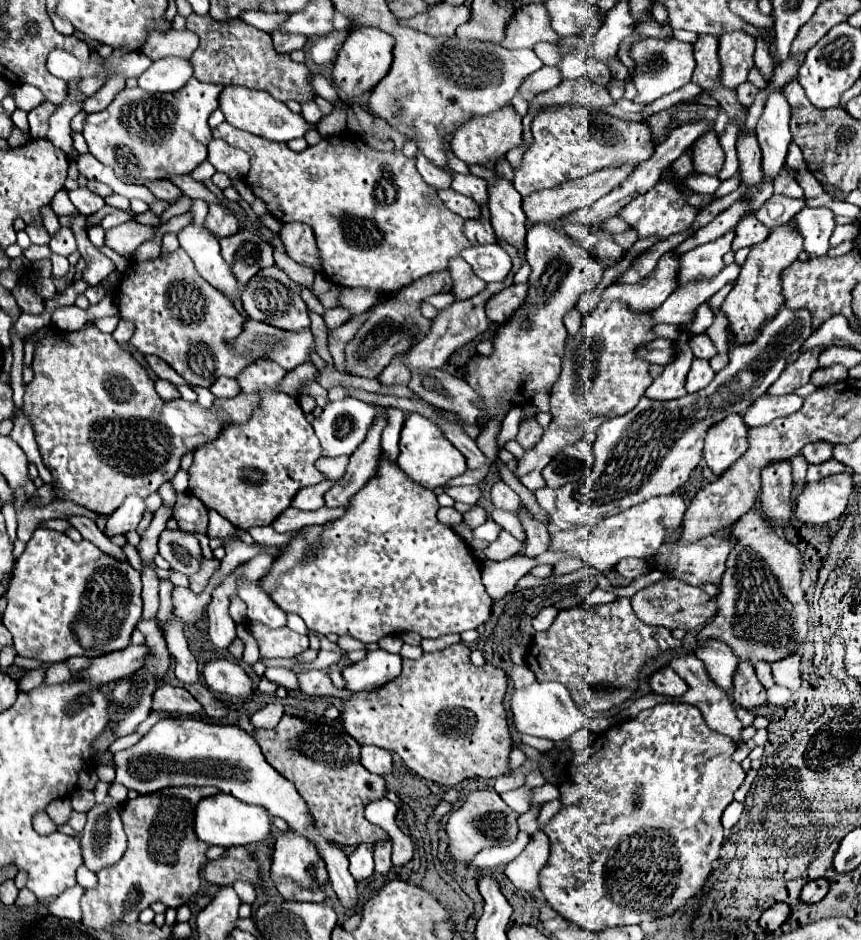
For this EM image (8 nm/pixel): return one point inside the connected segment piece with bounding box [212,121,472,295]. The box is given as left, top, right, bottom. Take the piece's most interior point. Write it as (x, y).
(378, 224)

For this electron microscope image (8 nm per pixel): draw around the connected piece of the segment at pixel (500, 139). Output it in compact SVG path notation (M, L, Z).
M508 103L502 109L488 113L488 115L478 115L470 117L462 127L458 127L452 133L450 147L456 153L458 159L464 163L478 163L486 165L488 161L498 161L504 157L512 147L516 147L522 141L522 117L516 113L516 109Z

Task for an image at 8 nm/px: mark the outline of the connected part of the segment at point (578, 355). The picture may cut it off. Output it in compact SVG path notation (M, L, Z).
M600 301L596 309L584 317L582 331L578 337L566 339L566 353L562 363L560 379L552 385L552 399L550 399L550 411L552 419L556 419L562 427L574 427L592 415L624 415L636 407L644 391L648 389L648 383L652 383L652 377L648 375L648 363L634 357L634 349L642 343L648 343L654 339L650 333L650 319L648 313L632 313L622 305L620 301Z

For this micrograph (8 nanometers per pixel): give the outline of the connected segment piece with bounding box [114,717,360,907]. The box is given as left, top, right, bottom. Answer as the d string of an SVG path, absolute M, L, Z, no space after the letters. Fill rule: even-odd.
M176 717L176 719L164 719L160 723L156 723L136 745L132 745L130 749L118 751L114 755L114 763L116 763L116 783L122 783L128 789L138 791L140 795L150 795L154 791L166 789L166 787L188 787L188 785L196 785L196 787L218 787L220 791L234 795L236 799L244 801L244 803L252 803L252 805L262 805L268 809L268 813L272 813L274 817L282 817L292 831L304 835L306 839L314 841L314 845L320 851L320 857L326 863L328 875L330 875L330 883L332 889L336 891L338 899L342 901L344 907L356 907L360 901L360 895L356 891L356 881L348 871L348 857L346 853L332 843L330 839L326 839L322 835L322 831L316 825L316 819L312 817L312 813L308 811L306 801L300 797L300 793L296 791L294 783L290 783L288 779L284 779L276 769L272 769L266 759L262 757L262 751L258 747L258 743L240 727L236 725L218 725L218 723L210 723L204 719L192 719L192 717Z

